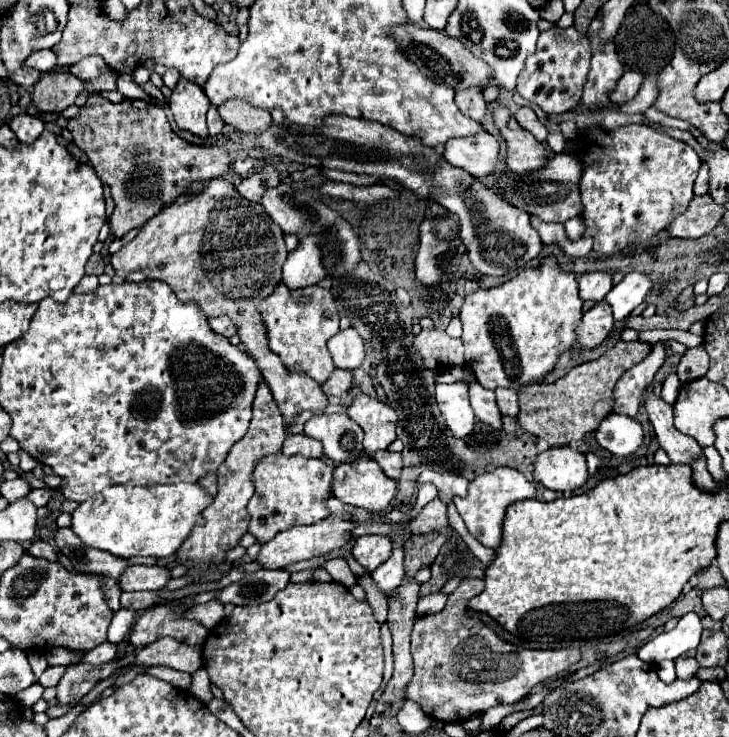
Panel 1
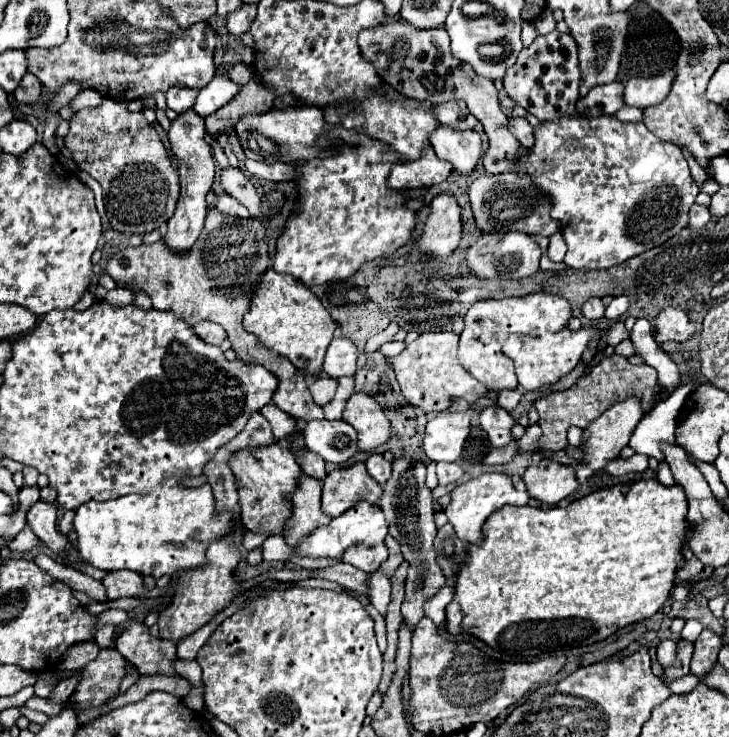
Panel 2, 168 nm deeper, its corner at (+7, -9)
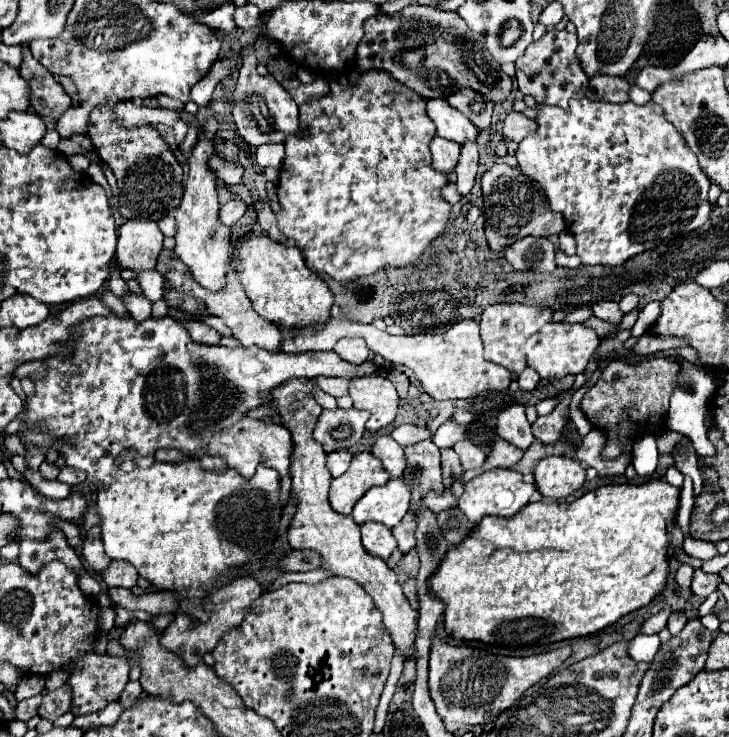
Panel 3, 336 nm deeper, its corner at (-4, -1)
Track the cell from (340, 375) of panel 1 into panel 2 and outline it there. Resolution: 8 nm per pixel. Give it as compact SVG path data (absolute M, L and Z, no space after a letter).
M321 375L321 377L315 377L313 381L309 381L309 391L311 391L315 403L321 407L333 399L335 389L337 389L337 381L327 375Z

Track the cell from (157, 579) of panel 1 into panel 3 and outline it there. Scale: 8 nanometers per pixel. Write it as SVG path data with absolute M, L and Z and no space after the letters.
M112 561L104 571L98 573L106 587L134 587L138 571L128 561Z

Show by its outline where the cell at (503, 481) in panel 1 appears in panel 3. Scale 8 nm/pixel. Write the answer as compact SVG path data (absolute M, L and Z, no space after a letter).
M490 469L480 473L478 477L474 477L472 481L466 483L464 493L458 501L460 511L466 513L466 517L470 519L470 523L480 523L486 515L498 515L498 517L512 517L516 515L522 507L528 505L532 493L536 491L536 487L532 483L524 483L522 475L518 471L512 469Z

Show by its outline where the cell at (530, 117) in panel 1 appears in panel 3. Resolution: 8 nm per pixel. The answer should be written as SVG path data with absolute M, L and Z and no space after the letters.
M508 113L508 117L504 119L504 127L502 127L502 135L514 143L520 143L526 135L530 135L532 131L536 131L536 121L524 117L522 113Z

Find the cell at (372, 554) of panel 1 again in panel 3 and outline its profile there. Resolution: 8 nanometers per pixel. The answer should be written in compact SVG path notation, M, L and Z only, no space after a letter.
M372 521L362 523L360 531L362 531L362 545L370 555L376 555L386 561L396 549L396 539L392 537L392 531L382 523Z

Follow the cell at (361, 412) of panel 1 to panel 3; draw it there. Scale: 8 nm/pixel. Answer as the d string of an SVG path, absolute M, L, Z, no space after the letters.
M370 375L350 379L350 397L356 409L368 409L372 415L366 421L370 431L390 425L398 411L398 393L388 377Z

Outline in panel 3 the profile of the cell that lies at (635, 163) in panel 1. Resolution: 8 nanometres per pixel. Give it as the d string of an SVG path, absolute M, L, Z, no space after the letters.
M524 97L526 105L528 107L538 107L538 113L534 117L534 121L538 123L538 129L534 133L530 133L516 149L516 159L518 159L518 169L528 175L530 179L534 179L548 203L550 203L550 209L552 211L560 211L564 215L564 223L566 223L566 231L574 235L576 239L576 245L578 245L578 257L582 259L582 265L604 265L604 267L618 267L622 265L624 261L628 261L630 257L638 255L638 253L644 253L648 249L656 249L660 243L664 243L666 239L674 239L678 235L686 235L690 231L696 231L700 229L710 213L712 213L712 207L710 207L710 201L708 201L708 189L710 189L710 179L700 171L698 167L698 159L696 155L692 153L692 149L688 147L688 143L684 141L684 137L676 131L676 127L666 121L664 117L664 109L660 105L656 105L654 101L648 101L646 105L636 105L632 101L626 101L622 105L614 105L614 103L608 103L608 101L590 101L590 99L578 99L578 101L572 101L570 103L570 109L560 109L560 107L548 107L548 105L540 105L534 101L534 97Z

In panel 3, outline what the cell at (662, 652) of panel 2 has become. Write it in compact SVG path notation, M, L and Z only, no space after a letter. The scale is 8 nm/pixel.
M672 611L670 619L668 619L668 631L670 631L672 635L680 633L680 631L682 631L682 627L686 625L688 617L690 617L690 615L688 615L686 611Z

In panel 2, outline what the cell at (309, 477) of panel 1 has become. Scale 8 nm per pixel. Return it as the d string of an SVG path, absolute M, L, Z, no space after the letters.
M269 445L269 447L253 447L235 453L229 461L239 491L239 505L241 505L241 521L253 533L283 535L287 521L293 517L293 505L287 495L295 493L299 487L301 467L295 461L293 453L287 445Z

